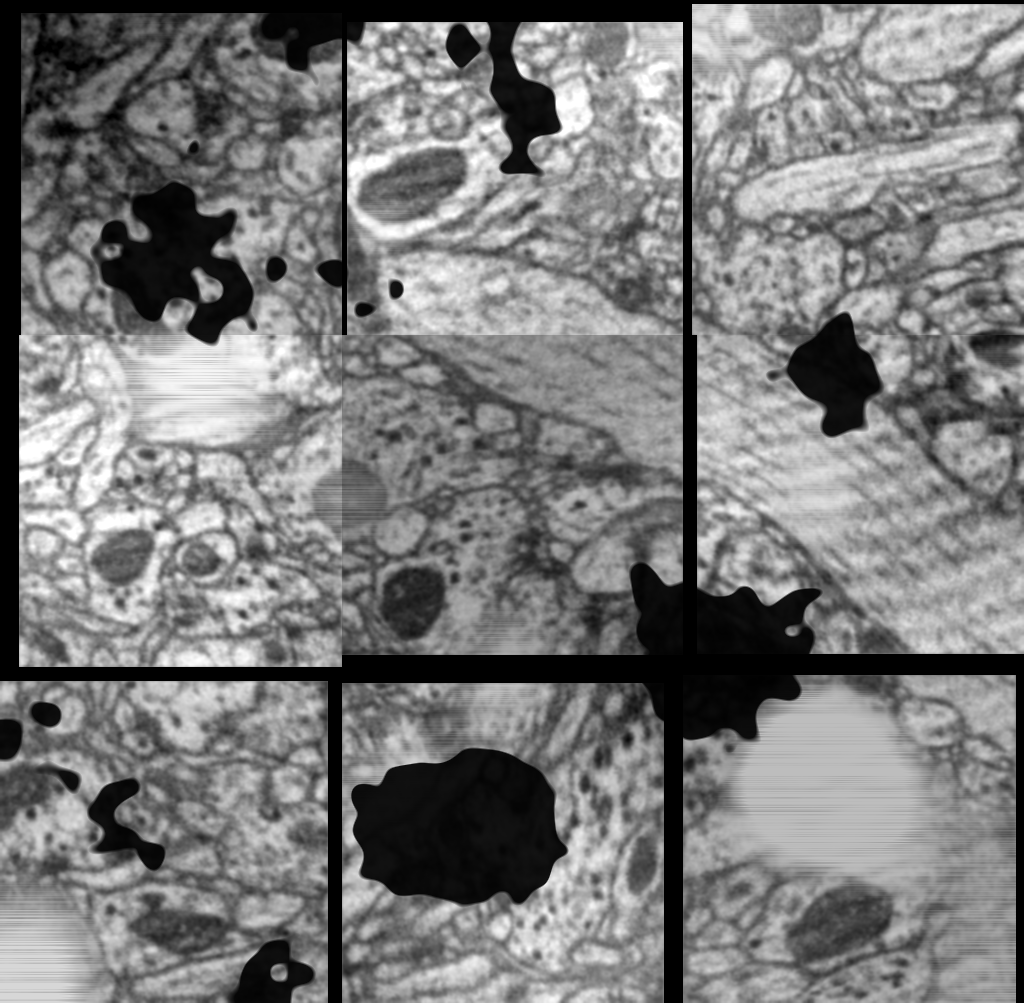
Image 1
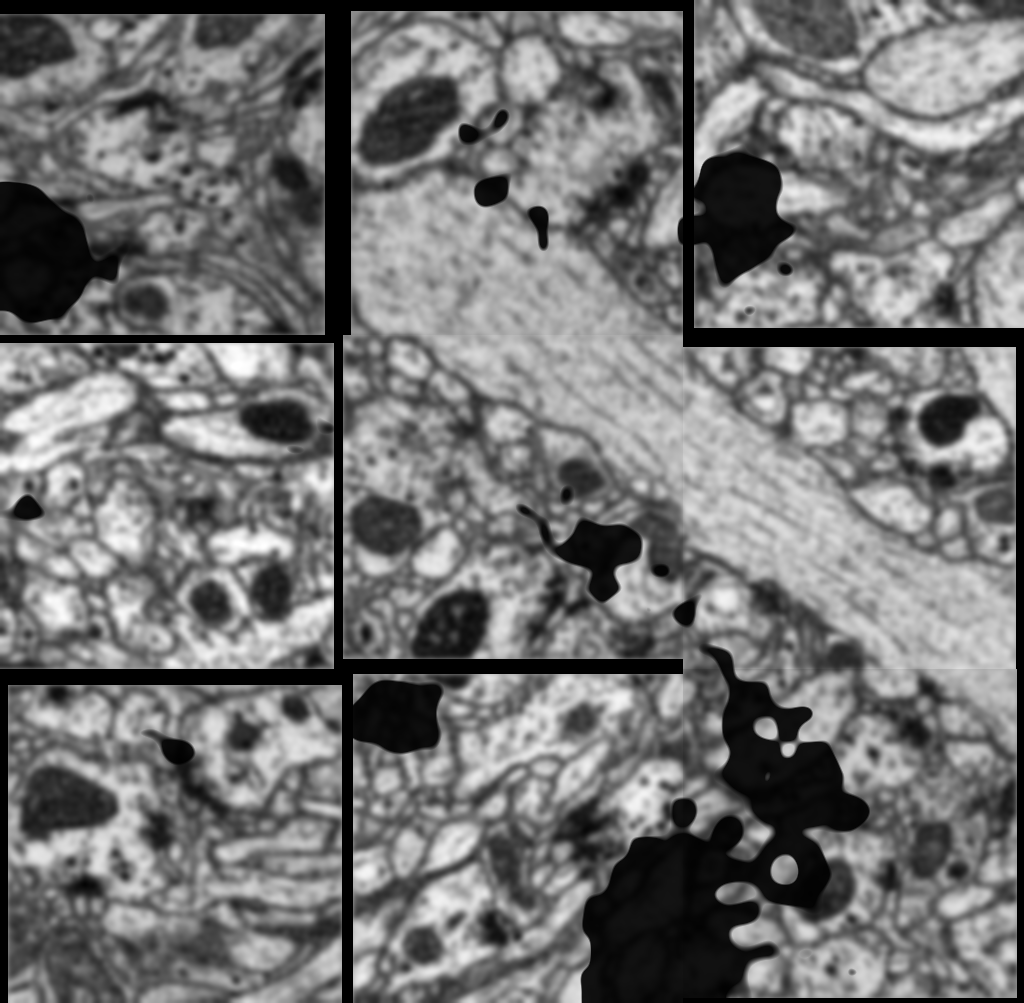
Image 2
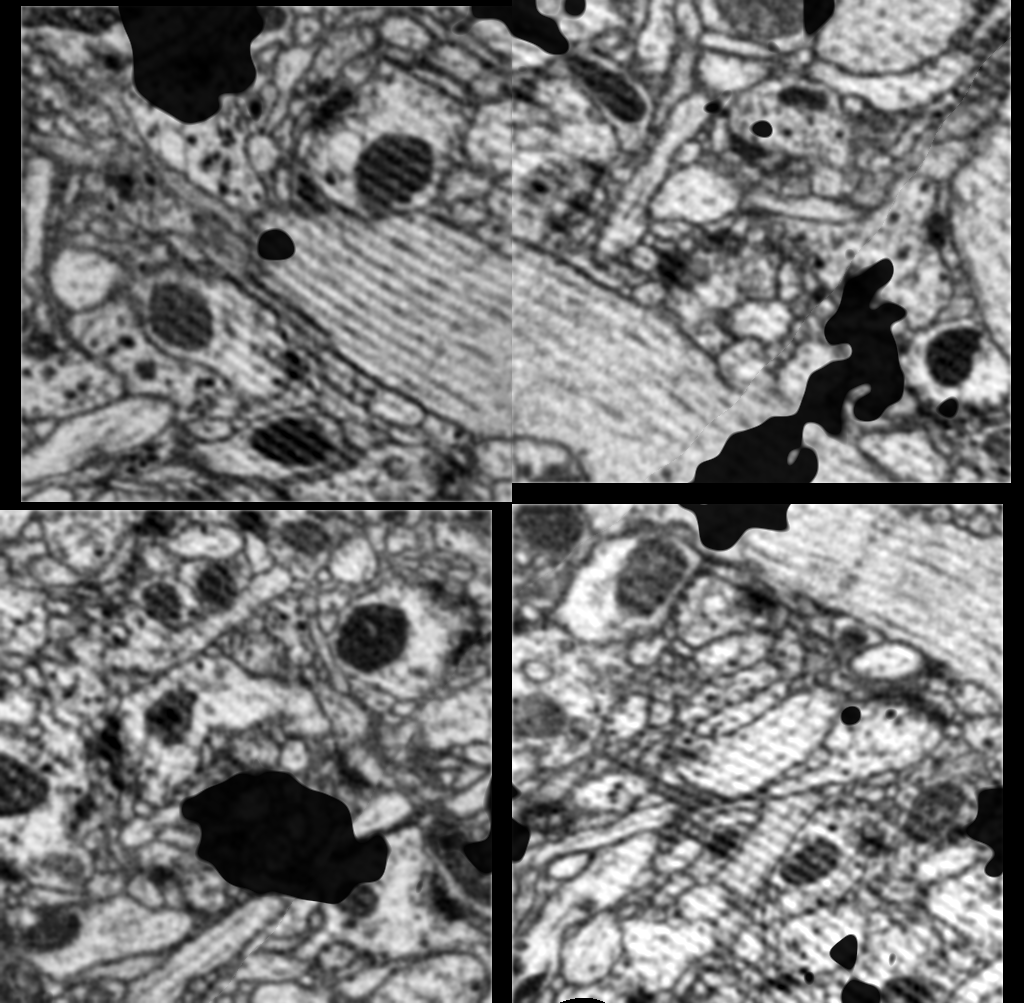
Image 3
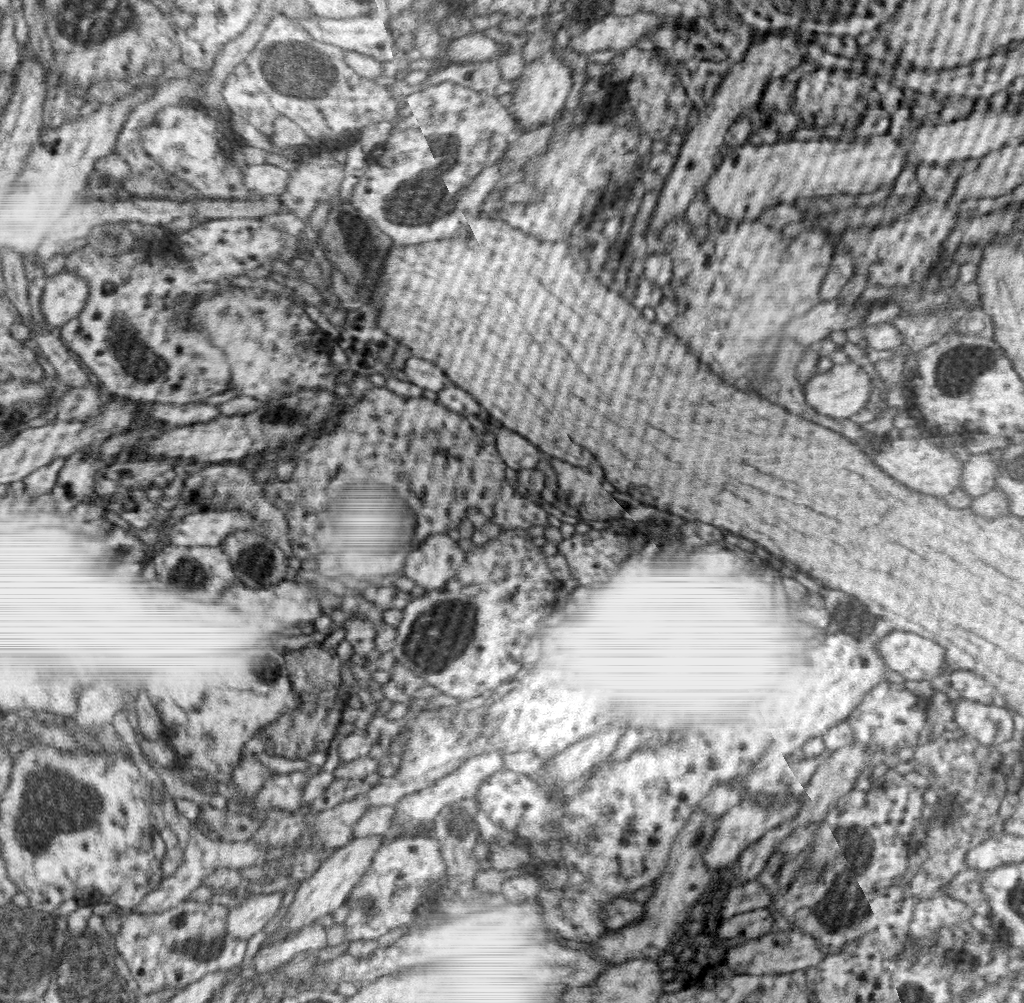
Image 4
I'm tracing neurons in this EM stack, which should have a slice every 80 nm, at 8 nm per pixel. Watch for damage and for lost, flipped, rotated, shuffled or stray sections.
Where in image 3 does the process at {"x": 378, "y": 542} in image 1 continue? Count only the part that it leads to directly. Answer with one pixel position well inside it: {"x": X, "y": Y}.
{"x": 355, "y": 563}

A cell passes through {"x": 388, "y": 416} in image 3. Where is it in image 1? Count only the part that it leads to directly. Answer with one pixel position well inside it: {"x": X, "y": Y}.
{"x": 393, "y": 351}

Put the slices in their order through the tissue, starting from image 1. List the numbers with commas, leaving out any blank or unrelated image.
1, 4, 2, 3

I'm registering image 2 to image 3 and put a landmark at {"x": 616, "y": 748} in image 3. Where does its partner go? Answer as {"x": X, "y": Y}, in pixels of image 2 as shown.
{"x": 658, "y": 744}

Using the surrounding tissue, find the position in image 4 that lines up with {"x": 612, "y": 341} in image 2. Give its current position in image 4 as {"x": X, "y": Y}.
{"x": 604, "y": 367}

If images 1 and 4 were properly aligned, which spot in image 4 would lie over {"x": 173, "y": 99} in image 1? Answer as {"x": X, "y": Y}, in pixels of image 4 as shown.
{"x": 182, "y": 127}

